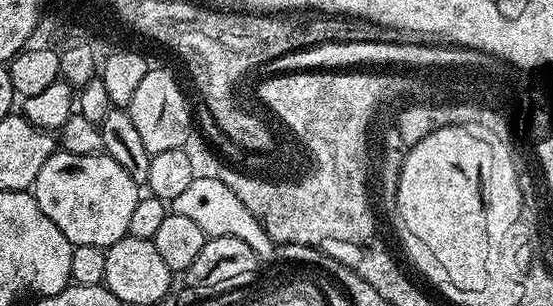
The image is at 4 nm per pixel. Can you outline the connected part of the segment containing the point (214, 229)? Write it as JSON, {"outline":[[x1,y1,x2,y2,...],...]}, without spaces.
{"outline":[[196,174,193,182,189,182,189,187,177,198,169,202,171,212,182,214,185,218,190,218,196,226,201,226,201,230,206,236,228,236,229,238,241,238,241,242,248,244,253,249,253,254,257,254,260,261,267,262,270,256,274,257,277,252,277,245,265,234,261,222,245,210,245,205,241,203,241,198,225,186,225,182,217,182,217,178,205,178]]}

